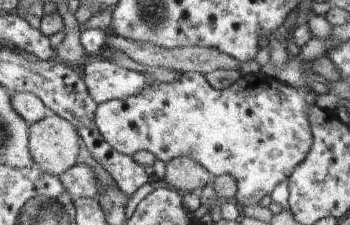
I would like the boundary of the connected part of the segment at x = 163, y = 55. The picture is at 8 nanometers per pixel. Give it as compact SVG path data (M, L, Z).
M109 31L107 35L106 45L112 46L113 49L124 52L129 58L139 64L150 65L154 67L163 67L168 70L185 72L199 72L207 75L211 71L217 69L234 69L238 70L240 61L231 57L231 55L223 53L217 48L204 48L203 46L193 46L186 48L161 48L151 43L141 43L141 41L133 41L122 37L113 31Z

